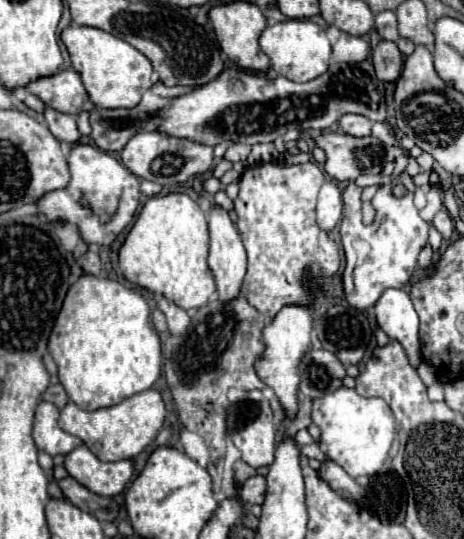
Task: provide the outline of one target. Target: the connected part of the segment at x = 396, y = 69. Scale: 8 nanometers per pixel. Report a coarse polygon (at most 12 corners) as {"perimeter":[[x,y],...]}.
{"perimeter":[[380,41],[372,63],[380,81],[396,81],[402,53],[394,41]]}

